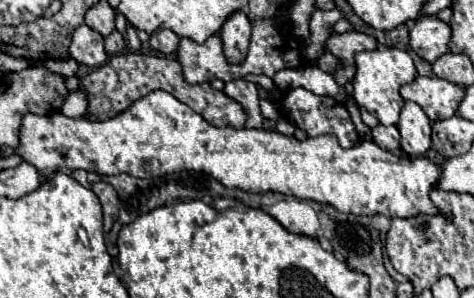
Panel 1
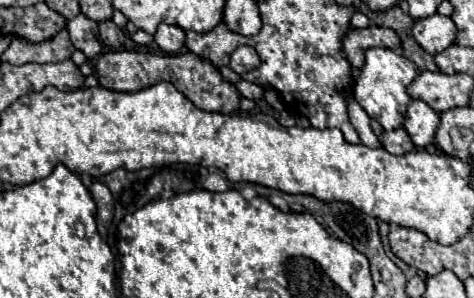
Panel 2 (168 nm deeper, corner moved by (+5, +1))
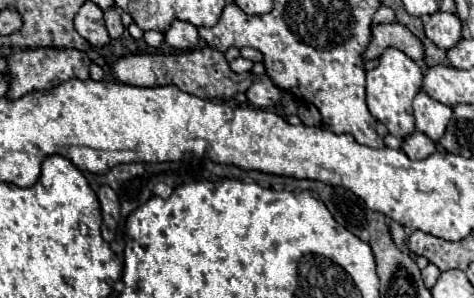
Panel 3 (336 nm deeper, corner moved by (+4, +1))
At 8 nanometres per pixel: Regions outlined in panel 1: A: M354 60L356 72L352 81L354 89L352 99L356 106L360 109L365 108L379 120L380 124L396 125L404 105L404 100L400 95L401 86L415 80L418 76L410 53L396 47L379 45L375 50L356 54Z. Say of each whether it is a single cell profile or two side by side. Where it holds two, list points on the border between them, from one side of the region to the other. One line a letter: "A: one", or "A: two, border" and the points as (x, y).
A: one

